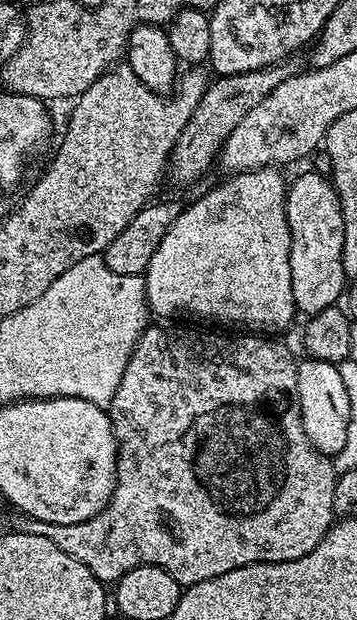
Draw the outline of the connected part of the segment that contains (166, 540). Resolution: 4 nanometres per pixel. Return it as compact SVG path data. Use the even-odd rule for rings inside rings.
M160 323L149 324L144 330L144 334L138 339L138 343L134 347L126 371L122 371L122 381L118 383L118 389L114 391L112 396L112 404L107 406L106 412L112 420L112 430L116 436L116 490L112 493L112 497L108 500L108 506L102 511L98 511L98 515L94 515L90 519L86 519L82 523L70 523L69 525L51 525L50 523L42 523L35 521L33 517L21 516L18 525L19 532L26 535L42 535L46 539L50 539L50 543L54 543L54 547L62 547L62 551L66 551L66 555L70 555L70 559L78 559L78 563L82 563L82 567L86 567L92 574L102 582L116 583L120 577L126 575L135 568L143 565L153 565L161 568L162 571L169 572L170 575L177 580L181 587L189 585L197 585L206 579L214 579L218 575L226 575L226 571L234 571L238 567L246 567L253 565L259 561L266 563L282 563L290 559L302 559L302 555L306 555L310 551L314 551L314 547L318 547L320 540L328 533L334 524L334 499L328 499L328 493L334 493L334 489L328 489L330 485L330 477L322 477L324 473L328 475L326 463L320 461L320 452L310 443L310 439L306 435L306 431L302 427L302 415L300 414L300 400L298 399L298 375L296 374L297 358L287 349L287 347L279 340L273 339L268 335L236 335L240 337L223 337L220 333L200 333L196 334L192 329L163 329L162 326L156 325ZM312 479L316 479L314 483L322 483L318 485L318 489L312 489Z

